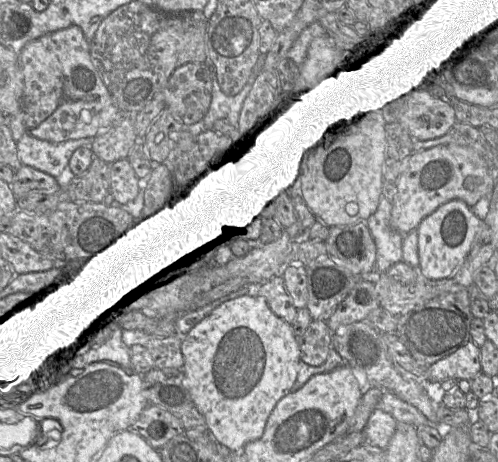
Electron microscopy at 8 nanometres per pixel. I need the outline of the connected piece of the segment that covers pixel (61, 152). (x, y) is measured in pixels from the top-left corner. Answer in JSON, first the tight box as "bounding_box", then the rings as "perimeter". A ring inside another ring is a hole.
{"bounding_box":[17,135,93,179],"perimeter":[[[23,135],[23,137],[17,142],[17,152],[22,165],[33,167],[59,179],[63,174],[66,176],[72,174],[69,168],[69,161],[72,154],[80,147],[91,148],[93,141],[93,137],[86,137],[61,143],[53,143],[38,139],[31,135]]]}

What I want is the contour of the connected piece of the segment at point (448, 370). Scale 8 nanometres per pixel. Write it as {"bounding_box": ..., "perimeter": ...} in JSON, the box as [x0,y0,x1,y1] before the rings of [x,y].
{"bounding_box":[426,340,481,382],"perimeter":[[[473,340],[450,355],[428,366],[426,379],[442,382],[445,379],[474,379],[481,369],[481,347]]]}

